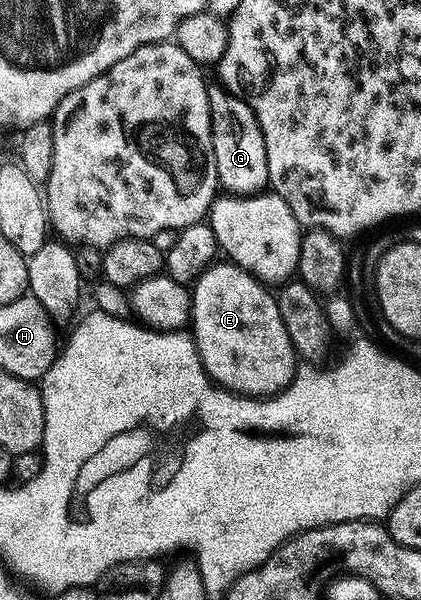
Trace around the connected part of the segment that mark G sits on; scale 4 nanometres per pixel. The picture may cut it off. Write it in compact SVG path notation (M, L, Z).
M212 85L208 88L208 108L212 126L212 148L216 162L216 177L225 192L236 197L247 197L260 193L269 186L268 161L263 133L256 114L244 99L239 99L225 91L223 86Z

